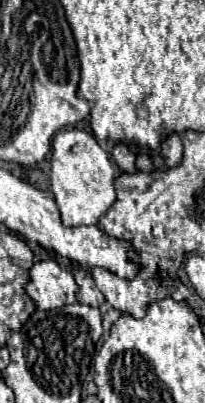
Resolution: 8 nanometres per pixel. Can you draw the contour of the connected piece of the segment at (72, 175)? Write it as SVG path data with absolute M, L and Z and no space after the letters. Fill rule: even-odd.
M67 129L59 131L53 139L53 157L51 157L51 193L59 205L61 219L67 227L95 225L101 215L115 203L115 168L107 153L97 145L95 137L79 131Z

